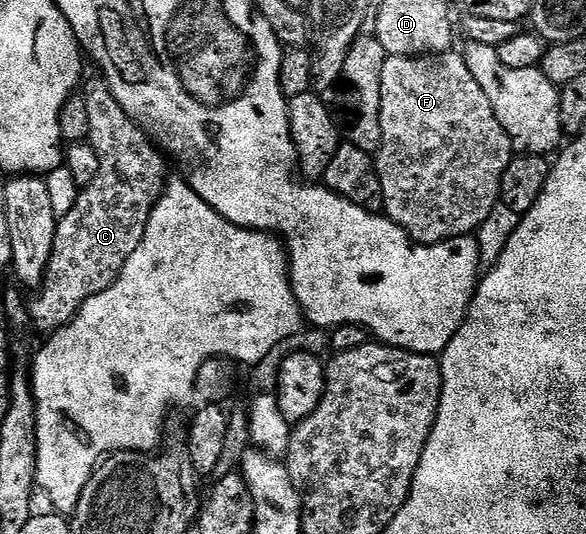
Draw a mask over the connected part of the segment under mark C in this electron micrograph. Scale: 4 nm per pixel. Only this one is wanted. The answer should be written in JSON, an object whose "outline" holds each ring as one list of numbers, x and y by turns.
{"outline":[[88,79,83,83,83,97,87,101,87,118,91,125,87,142,95,149,95,157,99,157,99,173,95,173,86,187,80,188,74,208,58,218,55,243,51,249,51,259,47,261,45,276,40,287,36,288,34,295,37,296,28,300,29,322,34,328,37,326,39,330,45,331,44,333,52,333,67,326,87,300,103,293,103,289,117,280,127,257,131,257,131,253,139,249,139,241,143,241,153,206,161,199,167,182,166,156,141,130,140,125,121,108,119,101,115,101,104,79]]}

